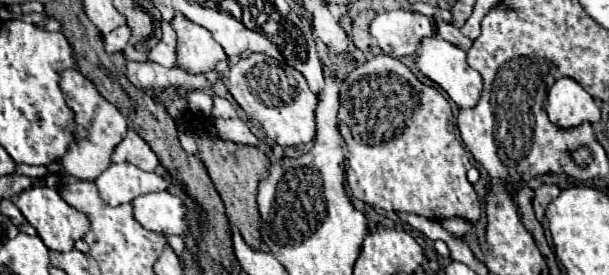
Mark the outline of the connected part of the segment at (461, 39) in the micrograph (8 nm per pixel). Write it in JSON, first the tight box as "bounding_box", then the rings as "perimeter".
{"bounding_box":[438,23,472,51],"perimeter":[[[440,23],[440,29],[438,29],[438,31],[440,31],[440,37],[442,37],[442,39],[452,41],[452,45],[456,45],[456,47],[460,47],[460,49],[464,49],[464,51],[468,51],[468,49],[472,47],[472,41],[470,41],[468,37],[464,37],[458,27],[454,27],[454,25],[450,25],[450,23]]]}

